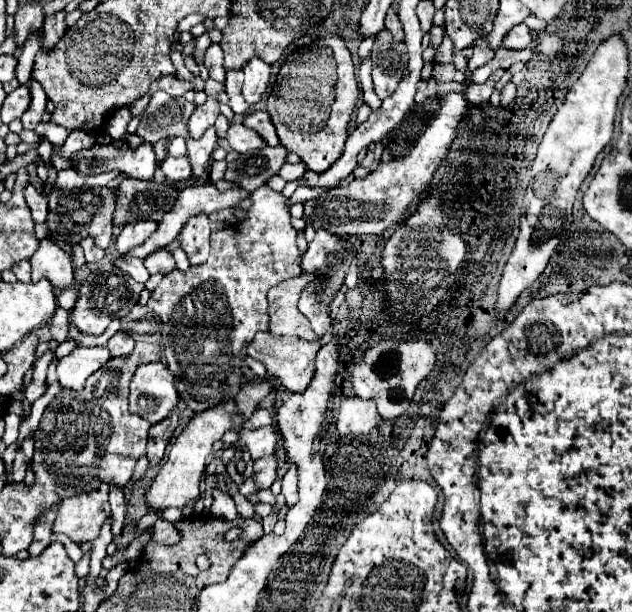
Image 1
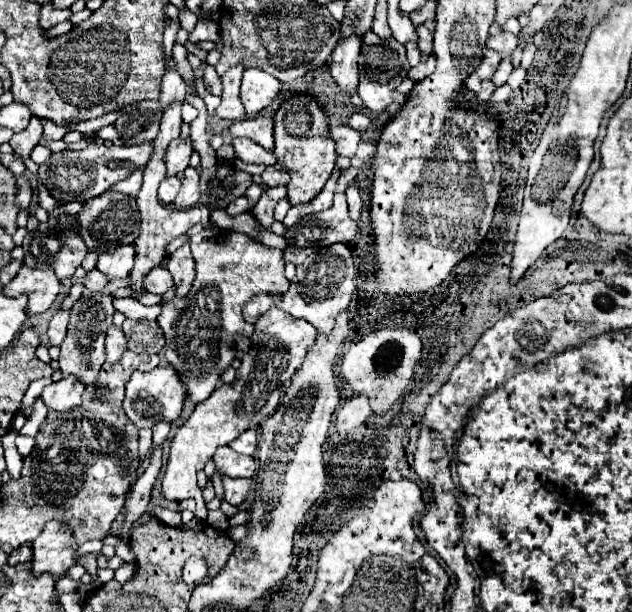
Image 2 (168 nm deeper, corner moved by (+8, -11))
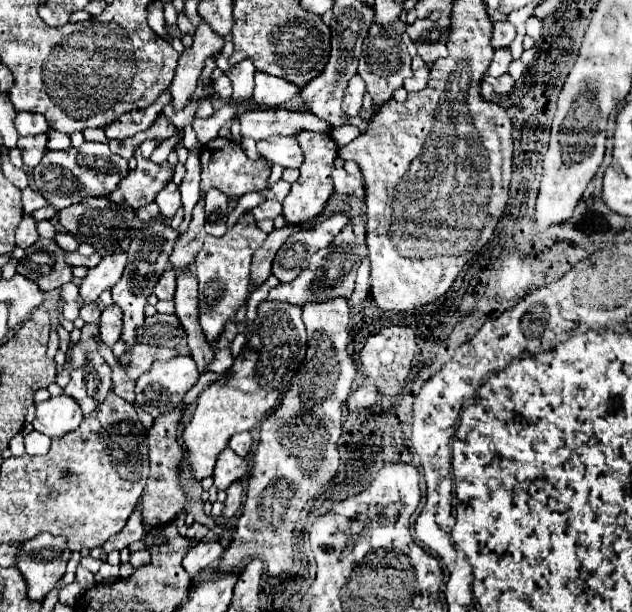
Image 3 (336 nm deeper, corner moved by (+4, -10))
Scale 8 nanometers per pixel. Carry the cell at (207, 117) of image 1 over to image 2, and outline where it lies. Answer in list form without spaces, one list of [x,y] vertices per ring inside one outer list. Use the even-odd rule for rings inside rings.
[[[190,136],[186,140],[178,140],[178,144],[170,144],[168,152],[166,152],[168,176],[174,176],[174,174],[182,172],[188,166],[192,152],[194,152],[194,148],[192,148]]]

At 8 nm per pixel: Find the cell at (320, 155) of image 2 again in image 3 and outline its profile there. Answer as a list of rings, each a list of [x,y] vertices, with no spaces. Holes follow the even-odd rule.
[[[300,131],[296,133],[296,139],[304,151],[304,163],[300,167],[300,177],[296,183],[292,183],[290,195],[282,201],[282,217],[290,225],[306,225],[314,221],[326,207],[328,199],[334,193],[332,185],[332,169],[334,169],[334,159],[338,157],[338,145],[328,137],[328,135],[318,135],[312,131]]]

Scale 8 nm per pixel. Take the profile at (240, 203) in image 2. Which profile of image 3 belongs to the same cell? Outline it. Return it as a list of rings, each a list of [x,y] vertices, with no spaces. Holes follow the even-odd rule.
[[[276,199],[274,201],[266,201],[266,203],[258,205],[258,207],[254,207],[250,213],[254,215],[256,221],[258,219],[276,219],[282,213],[282,203],[276,201]]]

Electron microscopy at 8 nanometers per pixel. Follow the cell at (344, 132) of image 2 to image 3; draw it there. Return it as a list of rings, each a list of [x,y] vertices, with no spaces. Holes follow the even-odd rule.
[[[270,109],[270,111],[244,111],[238,115],[242,137],[252,137],[256,141],[268,139],[274,133],[282,135],[294,135],[302,129],[316,131],[316,133],[328,133],[330,125],[326,125],[322,119],[318,119],[312,113],[294,113],[288,109]]]

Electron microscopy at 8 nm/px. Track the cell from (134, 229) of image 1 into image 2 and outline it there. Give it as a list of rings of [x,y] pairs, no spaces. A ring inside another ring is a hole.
[[[126,244],[126,246],[110,248],[110,252],[102,252],[96,264],[96,268],[104,272],[110,280],[126,278],[132,266],[134,266],[134,244]]]

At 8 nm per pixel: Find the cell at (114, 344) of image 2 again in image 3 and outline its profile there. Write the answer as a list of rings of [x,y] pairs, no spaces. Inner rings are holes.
[[[112,303],[108,307],[104,307],[102,317],[100,317],[100,337],[106,345],[114,345],[120,339],[122,333],[122,309]]]

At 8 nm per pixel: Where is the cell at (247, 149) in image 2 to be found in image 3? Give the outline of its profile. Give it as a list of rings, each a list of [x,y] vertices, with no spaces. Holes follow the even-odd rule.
[[[274,135],[274,139],[260,141],[258,153],[262,157],[266,155],[270,163],[278,163],[282,167],[300,167],[304,163],[304,155],[298,147],[298,141],[286,135]]]

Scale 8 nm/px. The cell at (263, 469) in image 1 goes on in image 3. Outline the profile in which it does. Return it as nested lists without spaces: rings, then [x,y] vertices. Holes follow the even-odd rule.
[[[232,483],[226,493],[228,493],[228,497],[226,497],[226,501],[224,501],[222,517],[224,517],[224,519],[230,519],[230,517],[234,517],[234,513],[238,511],[238,507],[240,507],[240,503],[242,503],[242,485],[240,485],[240,483]]]

